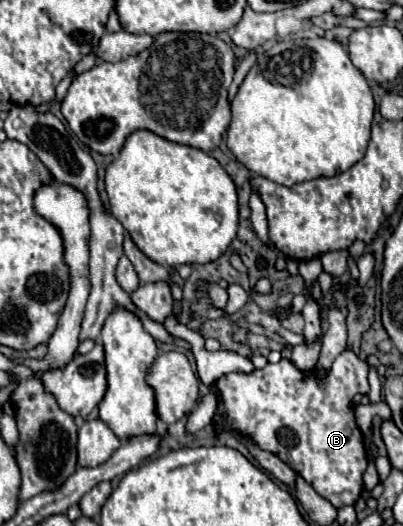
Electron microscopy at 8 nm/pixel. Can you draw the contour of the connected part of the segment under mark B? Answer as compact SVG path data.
M346 349L334 359L330 371L324 377L318 377L316 371L300 371L288 359L268 363L264 369L254 369L252 373L226 373L216 381L216 393L220 401L212 423L216 427L216 433L232 431L238 437L250 437L252 443L258 445L262 451L278 455L336 509L344 505L354 505L362 493L362 473L366 469L368 457L362 431L354 421L352 399L358 393L370 391L368 369L370 367L366 361L362 361L354 351Z

